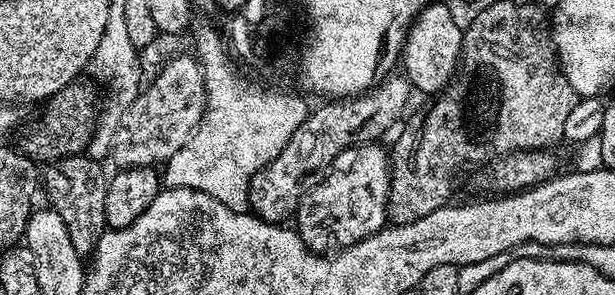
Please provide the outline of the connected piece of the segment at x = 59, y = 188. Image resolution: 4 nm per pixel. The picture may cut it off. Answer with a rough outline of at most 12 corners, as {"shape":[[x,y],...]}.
{"shape":[[88,155],[42,170],[46,204],[90,258],[107,229],[108,174]]}

